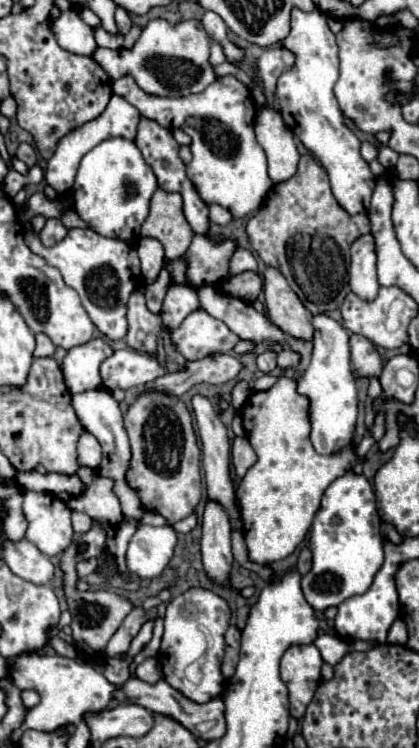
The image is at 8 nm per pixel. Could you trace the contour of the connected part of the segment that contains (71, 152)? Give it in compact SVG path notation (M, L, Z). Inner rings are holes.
M111 94L111 100L107 104L107 108L103 110L103 114L99 114L99 118L93 118L91 122L85 122L83 126L79 126L79 130L71 130L71 134L63 136L59 140L59 146L53 154L53 158L49 160L49 174L45 170L45 182L49 182L57 194L69 194L71 192L71 186L75 182L75 174L79 170L79 162L81 158L91 150L95 148L99 142L107 140L107 138L127 138L127 140L133 140L135 134L137 134L137 126L139 126L139 120L141 120L141 114L135 106L131 106L125 98L119 98L117 94Z

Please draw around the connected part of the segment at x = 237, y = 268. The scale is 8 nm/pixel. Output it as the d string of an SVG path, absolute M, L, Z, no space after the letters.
M235 248L235 256L231 256L229 262L229 276L237 276L247 270L257 270L255 256L247 248Z

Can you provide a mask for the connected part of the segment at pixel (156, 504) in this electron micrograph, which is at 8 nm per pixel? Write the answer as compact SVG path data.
M143 392L125 414L125 430L131 440L131 462L125 478L137 492L143 510L161 514L167 524L189 516L201 500L201 452L187 406L177 396Z

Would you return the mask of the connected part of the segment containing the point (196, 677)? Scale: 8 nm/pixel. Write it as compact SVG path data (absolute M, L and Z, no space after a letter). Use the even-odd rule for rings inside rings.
M189 588L167 604L165 636L159 650L163 678L193 702L207 702L225 690L221 660L225 648L223 636L229 628L229 616L231 612L227 602L205 588ZM195 664L201 664L199 674L191 672L191 666Z

